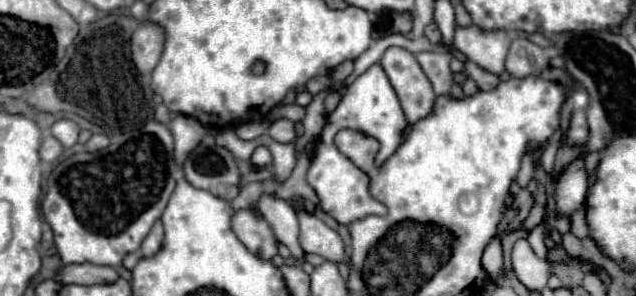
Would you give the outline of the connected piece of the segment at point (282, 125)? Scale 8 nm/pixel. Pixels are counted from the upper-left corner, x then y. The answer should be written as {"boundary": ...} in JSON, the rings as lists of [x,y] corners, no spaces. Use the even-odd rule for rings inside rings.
{"boundary":[[[287,118],[275,120],[275,122],[269,126],[267,134],[269,134],[273,140],[277,140],[277,142],[293,142],[293,140],[295,140],[293,122],[287,120]]]}

